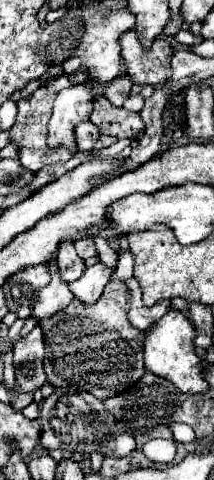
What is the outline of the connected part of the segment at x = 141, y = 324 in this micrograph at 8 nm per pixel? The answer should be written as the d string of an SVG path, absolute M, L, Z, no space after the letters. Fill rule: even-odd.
M136 278L126 280L126 286L128 286L130 292L132 292L132 298L130 298L132 308L130 308L128 316L130 316L130 322L132 322L138 330L148 332L148 330L152 328L152 324L156 324L166 312L172 310L172 302L170 302L170 300L162 300L162 304L156 304L154 308L146 308L146 306L142 304L142 292L140 292L140 286L138 286L138 280L136 280Z

